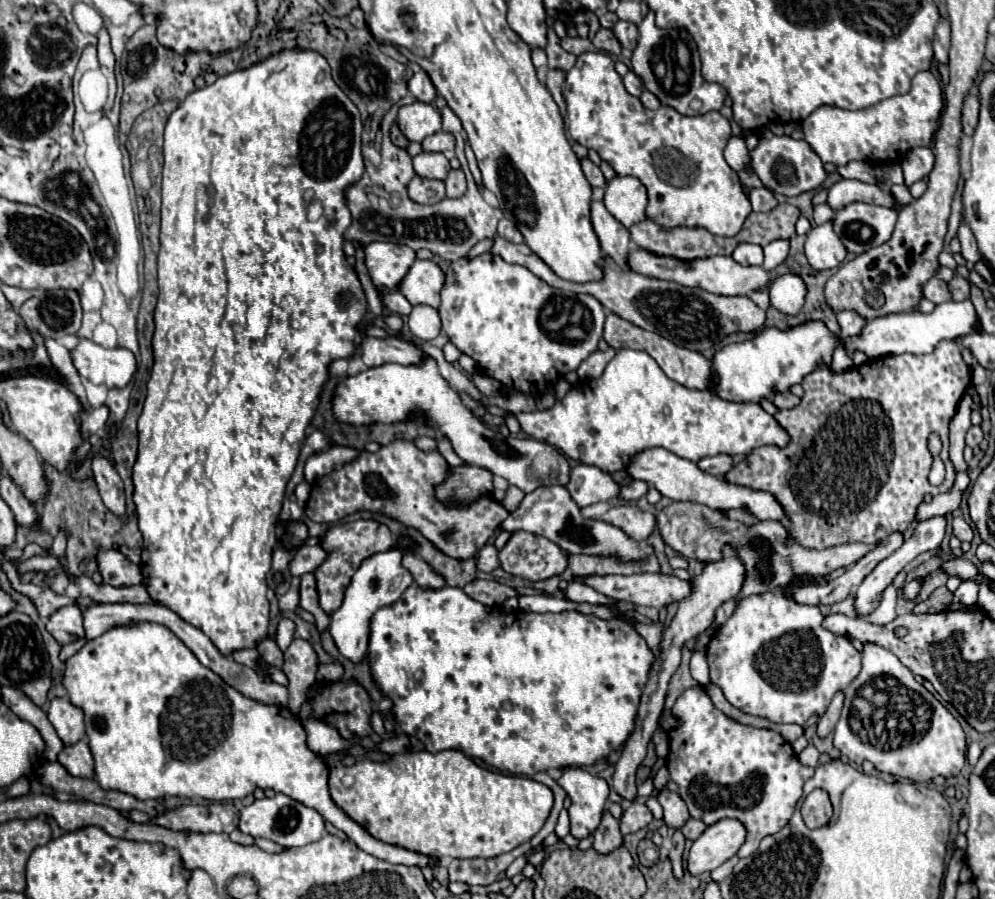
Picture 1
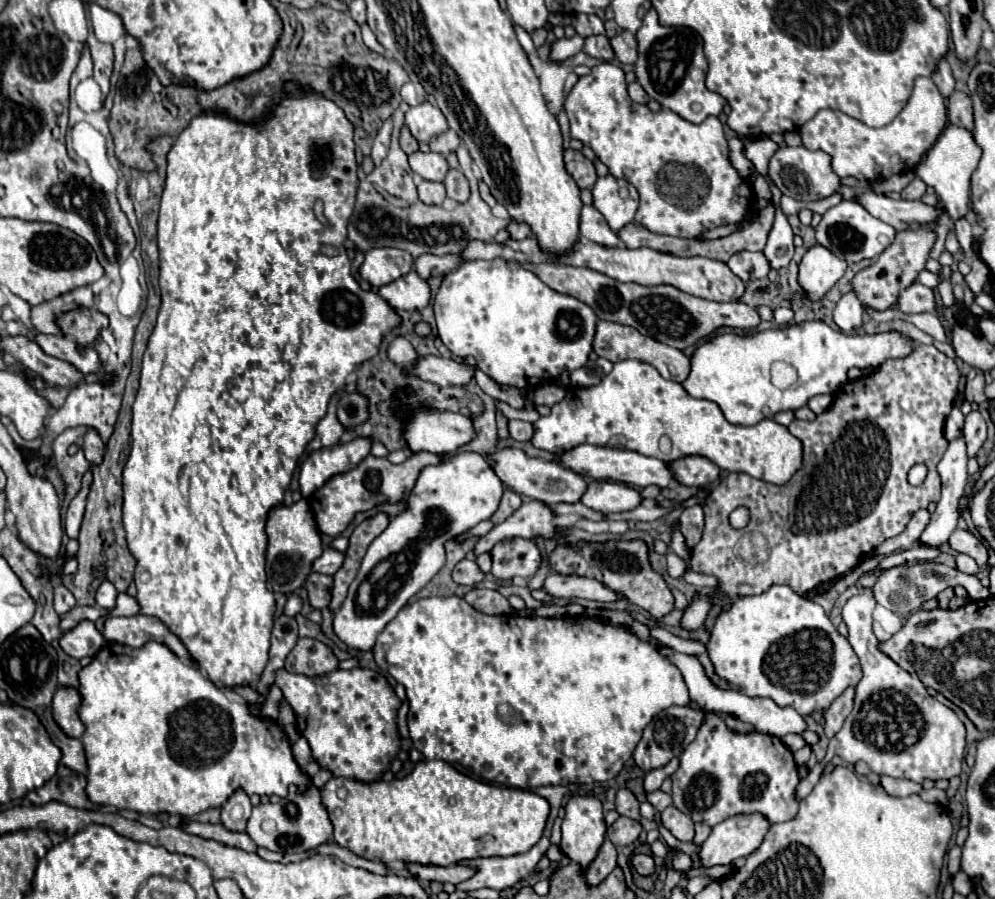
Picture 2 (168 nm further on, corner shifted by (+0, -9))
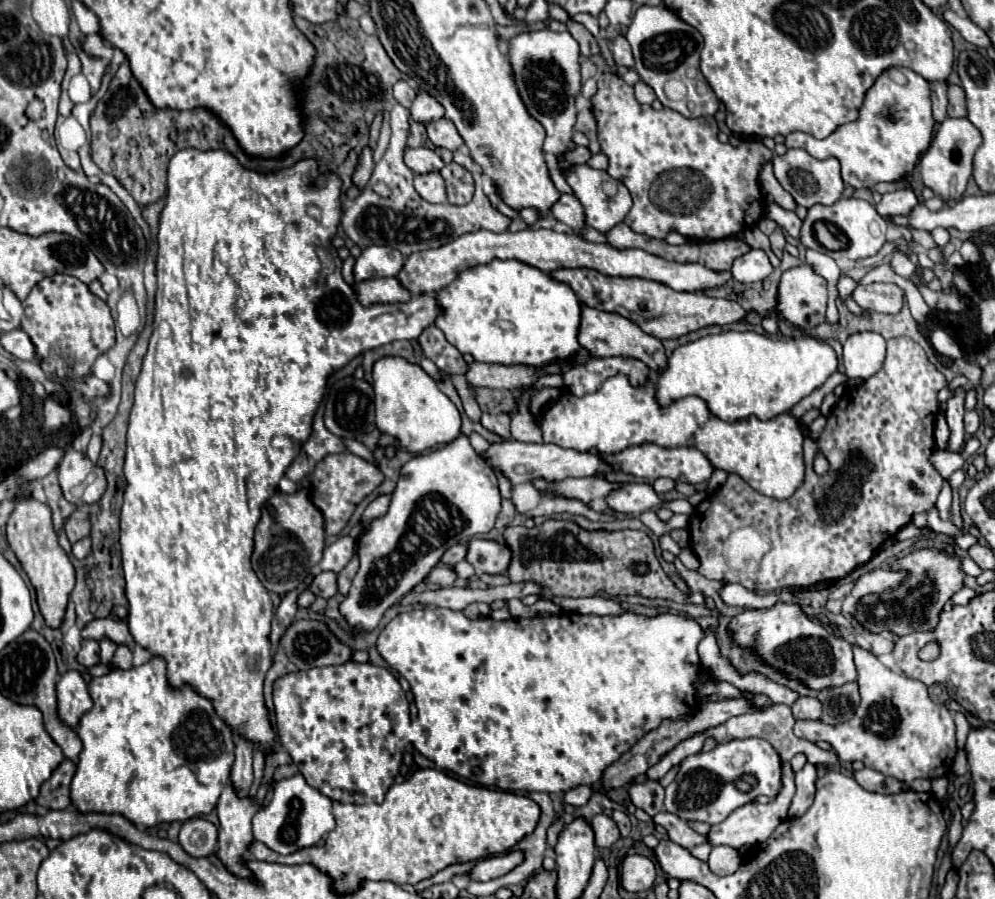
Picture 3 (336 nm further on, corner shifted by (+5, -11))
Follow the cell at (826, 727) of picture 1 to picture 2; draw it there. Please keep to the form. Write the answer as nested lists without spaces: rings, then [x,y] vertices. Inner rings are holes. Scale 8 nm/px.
[[[848,687],[842,695],[838,695],[838,697],[832,701],[832,705],[828,707],[828,711],[824,713],[824,719],[826,719],[826,723],[824,723],[824,733],[826,733],[828,739],[834,737],[834,735],[840,731],[842,723],[846,721],[846,717],[848,717],[850,711],[852,711],[852,705],[854,705],[854,687]]]

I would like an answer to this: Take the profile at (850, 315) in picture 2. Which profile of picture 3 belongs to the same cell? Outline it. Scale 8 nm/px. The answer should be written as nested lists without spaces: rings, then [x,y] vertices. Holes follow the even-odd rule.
[[[841,277],[841,279],[839,279],[839,283],[837,283],[839,297],[841,297],[843,301],[851,299],[851,293],[855,291],[855,287],[857,287],[857,283],[855,283],[851,277]]]

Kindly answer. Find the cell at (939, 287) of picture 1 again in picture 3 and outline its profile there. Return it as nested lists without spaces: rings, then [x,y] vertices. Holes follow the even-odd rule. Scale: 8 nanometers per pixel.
[[[871,283],[871,285],[857,285],[853,291],[853,301],[859,303],[867,311],[879,313],[899,313],[903,309],[903,289],[895,283]]]

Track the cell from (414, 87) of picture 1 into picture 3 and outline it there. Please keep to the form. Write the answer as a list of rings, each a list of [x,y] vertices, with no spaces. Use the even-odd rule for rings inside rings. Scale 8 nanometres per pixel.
[[[397,81],[395,83],[395,87],[393,87],[393,95],[395,95],[395,99],[403,105],[403,107],[411,107],[411,103],[413,103],[413,99],[415,99],[415,91],[405,83],[405,81]]]

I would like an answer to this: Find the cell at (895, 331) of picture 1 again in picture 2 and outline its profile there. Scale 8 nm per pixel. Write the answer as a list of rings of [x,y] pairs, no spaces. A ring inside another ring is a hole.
[[[808,321],[800,325],[786,325],[782,329],[758,331],[752,335],[716,335],[702,343],[690,357],[690,375],[682,387],[690,397],[710,399],[718,403],[724,417],[734,425],[756,425],[780,411],[798,409],[810,397],[820,393],[834,393],[844,385],[850,367],[878,367],[884,359],[900,359],[910,355],[914,343],[896,333],[878,335],[844,335],[822,321]],[[789,364],[798,371],[794,385],[779,389],[770,381],[770,367]]]

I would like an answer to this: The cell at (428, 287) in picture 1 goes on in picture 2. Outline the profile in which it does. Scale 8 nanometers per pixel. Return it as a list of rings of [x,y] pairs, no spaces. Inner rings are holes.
[[[416,271],[406,273],[400,279],[394,279],[388,285],[382,285],[378,289],[378,295],[382,295],[394,309],[424,309],[430,301],[430,287]]]

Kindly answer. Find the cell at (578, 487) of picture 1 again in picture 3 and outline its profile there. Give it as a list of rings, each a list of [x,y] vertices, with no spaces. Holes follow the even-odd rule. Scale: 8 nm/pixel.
[[[621,485],[605,497],[605,503],[619,513],[641,515],[649,509],[657,509],[661,501],[651,485]]]

